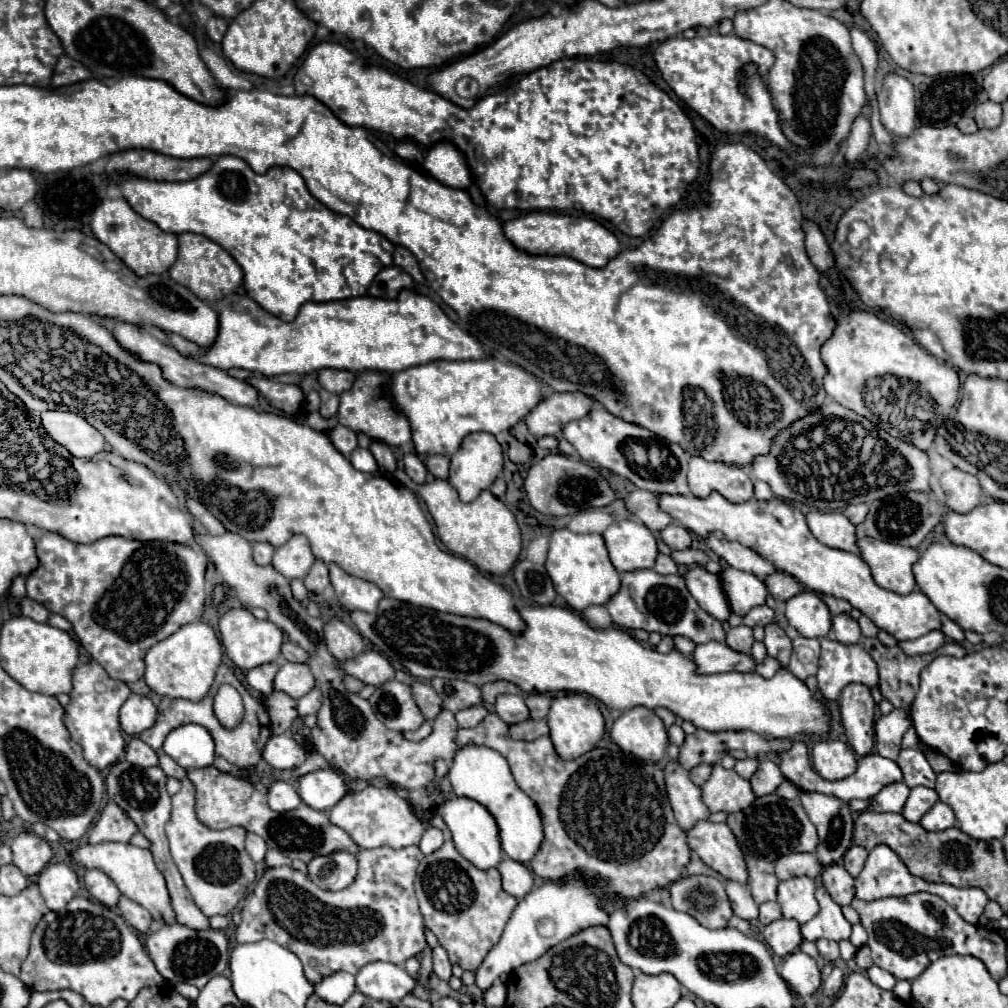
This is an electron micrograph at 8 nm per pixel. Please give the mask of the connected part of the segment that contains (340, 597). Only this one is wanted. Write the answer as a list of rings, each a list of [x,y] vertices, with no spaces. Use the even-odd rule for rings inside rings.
[[[329,564],[329,574],[331,574],[331,584],[335,588],[337,602],[345,610],[363,610],[363,612],[377,610],[377,602],[383,598],[379,586],[347,574],[337,564]]]

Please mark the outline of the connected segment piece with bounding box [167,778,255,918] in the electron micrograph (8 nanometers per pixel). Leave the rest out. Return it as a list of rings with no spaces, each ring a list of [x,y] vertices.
[[[181,780],[181,790],[173,796],[173,810],[167,822],[167,838],[173,862],[177,864],[187,890],[205,916],[229,914],[239,900],[245,898],[249,884],[255,882],[255,864],[245,850],[245,830],[239,826],[211,830],[199,822],[195,814],[195,786],[191,780]]]

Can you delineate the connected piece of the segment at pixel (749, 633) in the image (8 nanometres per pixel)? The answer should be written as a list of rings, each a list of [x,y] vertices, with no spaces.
[[[737,626],[727,632],[727,646],[741,654],[751,654],[753,630],[749,626]]]

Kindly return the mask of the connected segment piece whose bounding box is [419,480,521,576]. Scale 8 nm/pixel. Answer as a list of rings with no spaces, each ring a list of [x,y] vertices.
[[[433,480],[419,486],[419,496],[425,500],[441,542],[457,556],[467,558],[481,572],[501,576],[507,574],[521,552],[521,534],[513,512],[495,498],[489,490],[481,492],[473,502],[465,504],[459,500],[455,488],[447,480]]]

